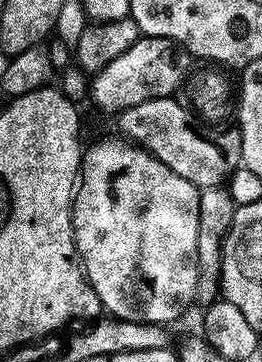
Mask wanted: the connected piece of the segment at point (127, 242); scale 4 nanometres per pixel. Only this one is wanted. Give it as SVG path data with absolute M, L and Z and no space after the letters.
M124 137L105 138L97 142L93 147L84 151L79 171L79 181L75 187L73 196L73 238L77 241L77 253L81 259L81 265L85 271L85 277L89 279L95 296L99 296L102 307L112 317L126 318L136 322L156 322L158 324L170 324L189 305L195 302L195 284L197 283L197 233L199 232L199 190L192 186L183 176L175 176L167 164L163 164L154 154L149 154L134 142Z

